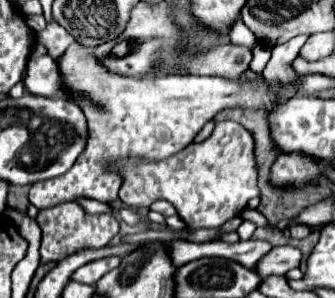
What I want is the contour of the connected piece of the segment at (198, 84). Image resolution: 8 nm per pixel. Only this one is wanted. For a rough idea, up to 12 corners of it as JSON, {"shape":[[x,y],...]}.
{"shape":[[74,41],[62,85],[82,155],[34,183],[46,209],[118,199],[120,157],[166,159],[226,107],[268,107],[266,81],[124,77]]}

